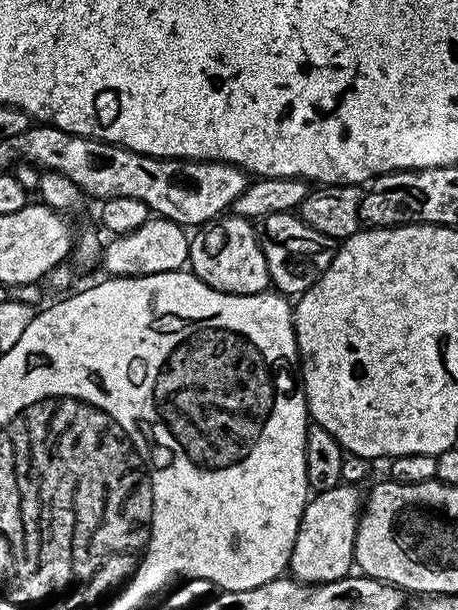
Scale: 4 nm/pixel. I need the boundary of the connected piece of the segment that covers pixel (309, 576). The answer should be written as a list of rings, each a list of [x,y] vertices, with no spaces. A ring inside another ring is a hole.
[[[341,483],[330,491],[315,494],[309,500],[288,560],[288,569],[296,580],[306,583],[328,583],[334,579],[347,577],[353,572],[356,560],[354,539],[362,508],[360,491],[357,486]]]

